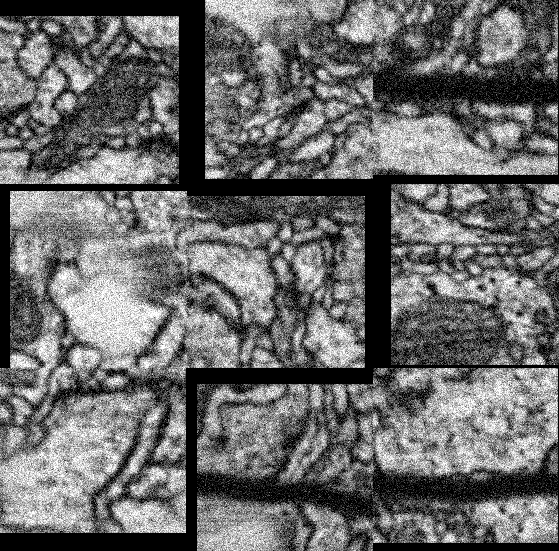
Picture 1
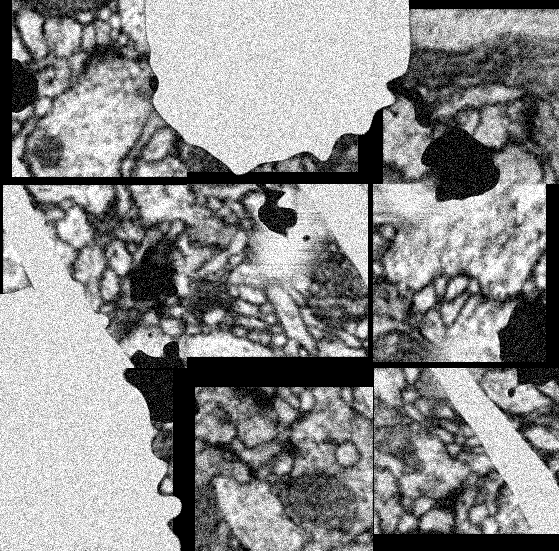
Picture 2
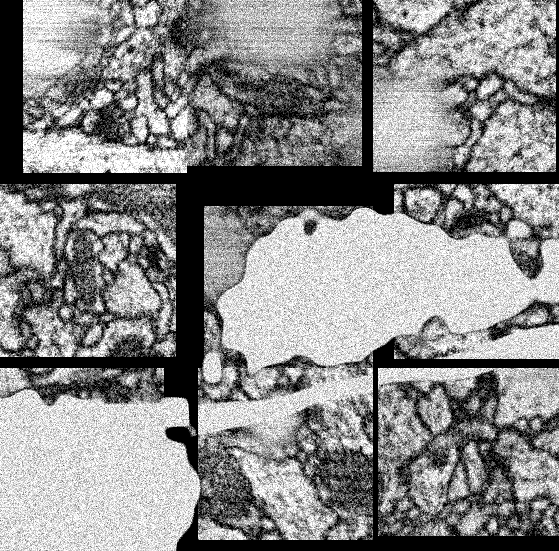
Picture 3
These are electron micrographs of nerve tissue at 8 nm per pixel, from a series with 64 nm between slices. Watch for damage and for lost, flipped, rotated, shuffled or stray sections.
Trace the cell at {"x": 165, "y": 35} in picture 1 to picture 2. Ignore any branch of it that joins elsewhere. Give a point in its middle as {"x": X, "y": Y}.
{"x": 164, "y": 194}

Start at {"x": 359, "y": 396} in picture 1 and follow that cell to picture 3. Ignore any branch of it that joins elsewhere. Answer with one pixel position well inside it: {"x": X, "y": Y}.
{"x": 354, "y": 4}

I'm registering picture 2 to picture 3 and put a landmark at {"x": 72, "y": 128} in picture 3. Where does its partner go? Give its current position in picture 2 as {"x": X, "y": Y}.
{"x": 217, "y": 332}

